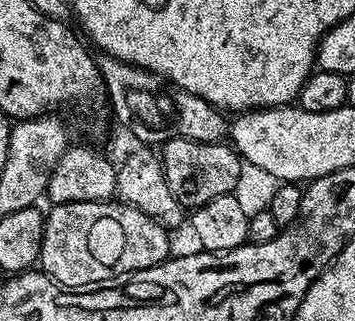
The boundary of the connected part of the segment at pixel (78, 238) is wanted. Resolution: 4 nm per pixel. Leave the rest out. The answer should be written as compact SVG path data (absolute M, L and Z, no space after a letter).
M121 200L108 202L69 202L68 204L54 204L46 214L44 240L40 248L41 273L47 274L53 282L63 288L94 288L99 284L110 284L121 274L133 276L142 270L158 266L171 257L170 238L165 226L156 220L144 216L134 206L127 206Z

